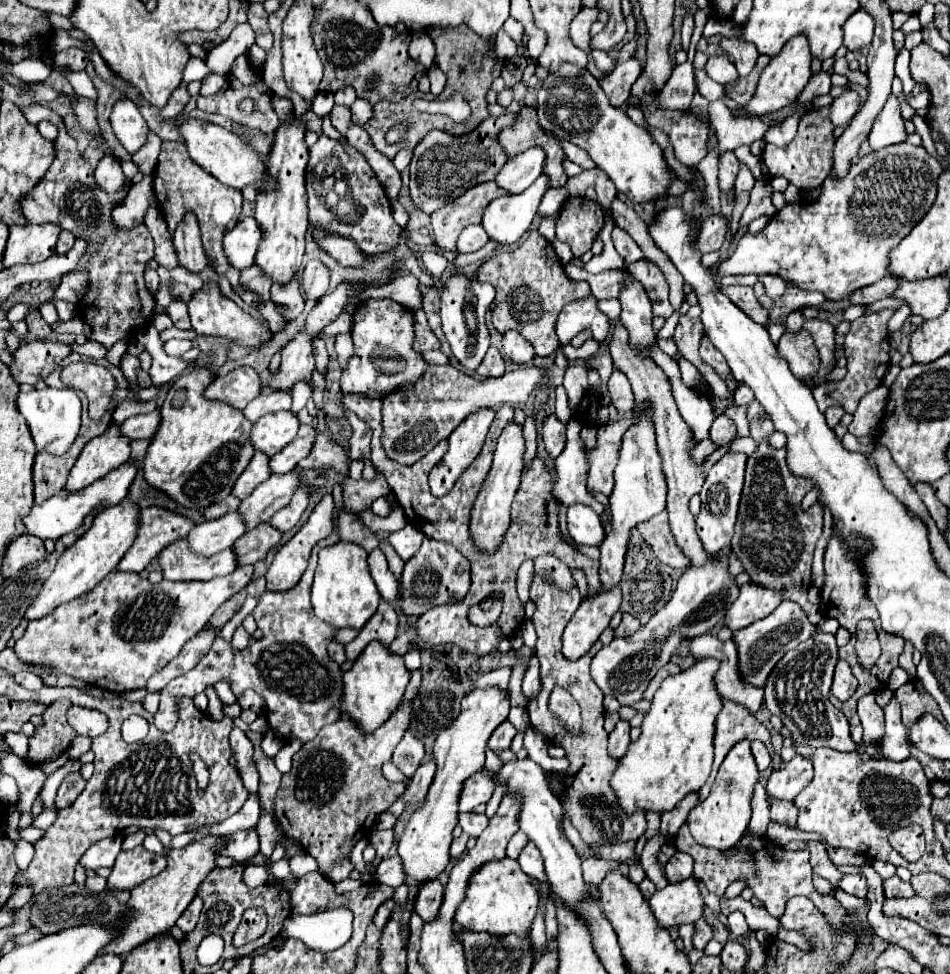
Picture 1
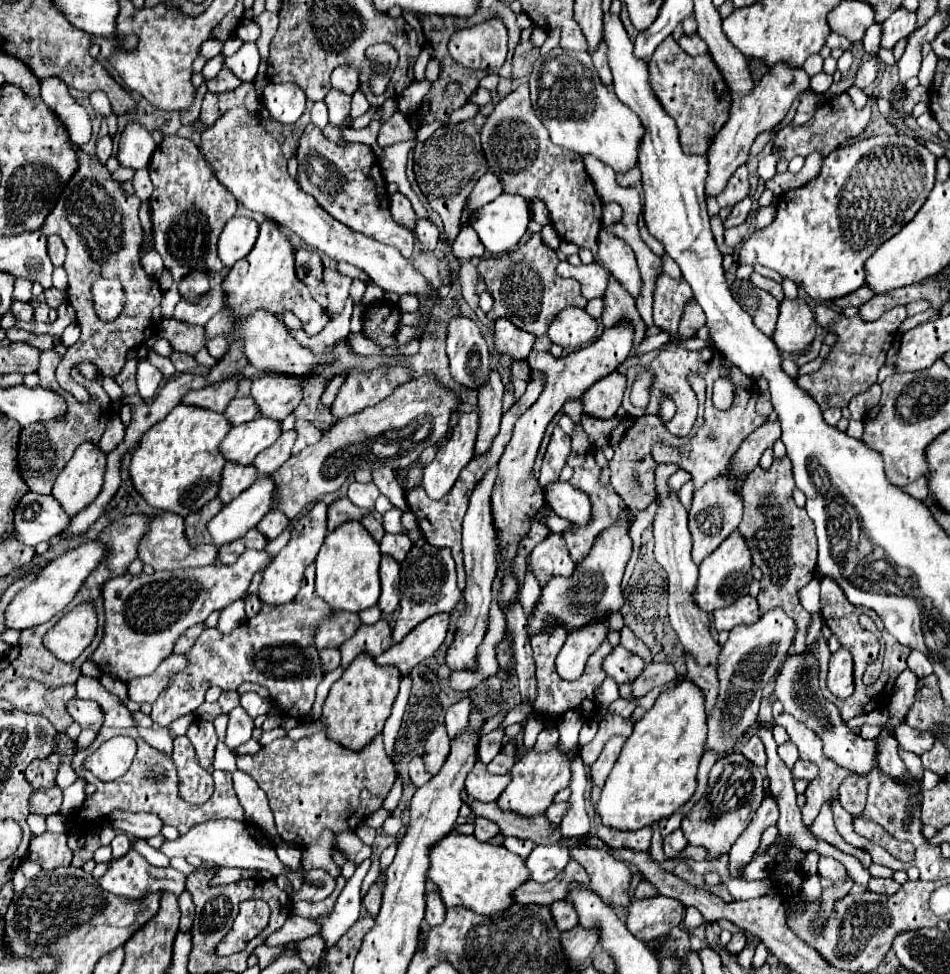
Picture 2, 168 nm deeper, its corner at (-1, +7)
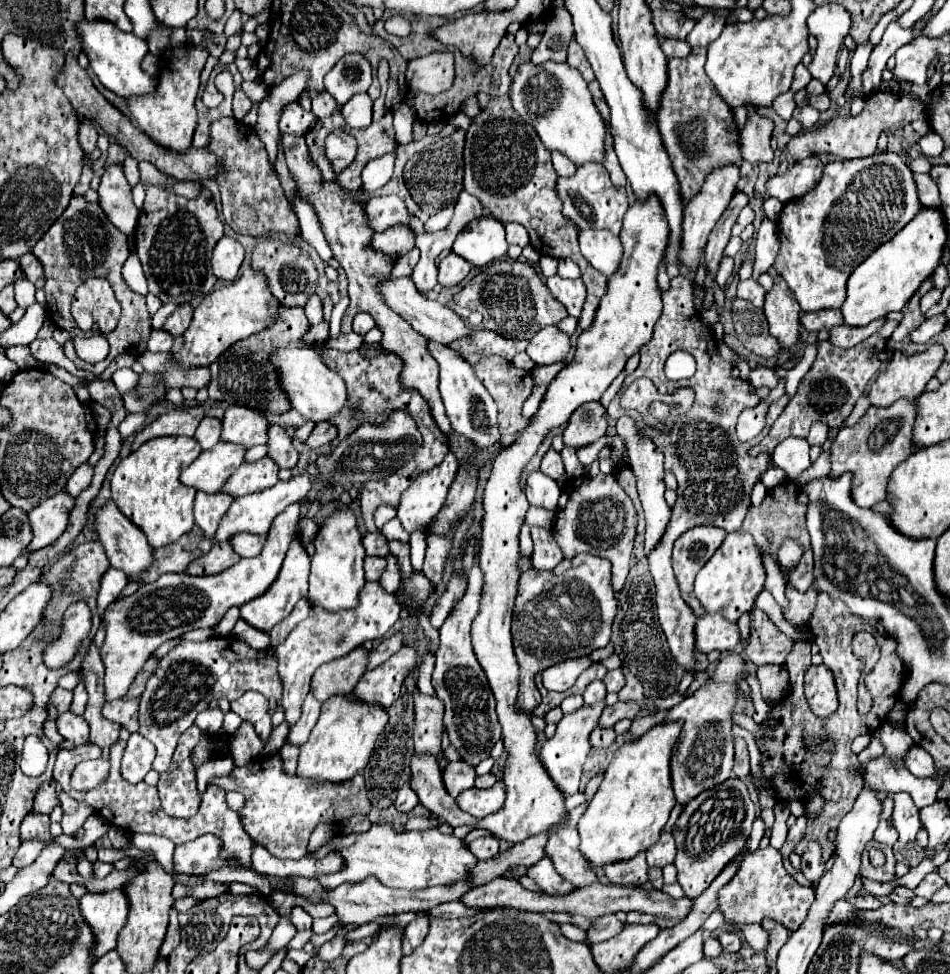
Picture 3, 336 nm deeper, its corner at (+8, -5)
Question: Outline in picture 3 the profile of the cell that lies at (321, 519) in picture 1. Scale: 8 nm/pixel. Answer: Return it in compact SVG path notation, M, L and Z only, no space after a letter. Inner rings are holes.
M296 528L294 532L294 538L290 542L290 548L288 548L288 554L284 558L284 564L282 564L282 570L278 574L278 578L274 580L274 586L270 586L270 590L258 598L254 598L254 602L246 602L246 606L240 606L240 616L242 620L246 620L248 624L252 624L254 628L258 630L264 630L264 632L270 632L274 624L278 624L280 620L284 620L294 604L306 596L308 592L308 574L310 574L310 556L304 548L304 542L300 538L300 528Z

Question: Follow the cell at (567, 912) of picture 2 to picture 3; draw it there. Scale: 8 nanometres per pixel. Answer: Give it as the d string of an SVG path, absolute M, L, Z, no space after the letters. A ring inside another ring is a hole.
M560 924L560 930L562 930L562 934L564 934L566 938L570 938L570 940L576 940L576 942L586 940L584 930L578 928L578 926L574 926L574 924Z

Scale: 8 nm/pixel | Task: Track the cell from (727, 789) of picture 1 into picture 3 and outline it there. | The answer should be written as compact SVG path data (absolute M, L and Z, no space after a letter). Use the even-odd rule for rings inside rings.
M736 776L722 782L722 786L714 786L714 790L698 794L698 798L692 798L686 804L672 834L678 846L674 860L678 868L678 884L688 898L700 896L720 874L720 870L744 848L746 838L752 830L754 816L756 808L750 800L750 792L746 784Z

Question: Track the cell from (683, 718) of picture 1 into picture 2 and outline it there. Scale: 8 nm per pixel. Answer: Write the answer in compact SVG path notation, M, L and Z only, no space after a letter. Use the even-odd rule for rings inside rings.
M683 680L675 688L663 692L655 706L645 712L645 716L635 724L633 734L623 744L623 750L619 754L619 760L615 762L611 774L607 776L607 782L601 790L599 802L595 806L595 812L599 814L603 826L611 830L639 830L645 826L651 826L663 818L669 818L677 808L681 808L695 792L697 786L697 768L699 760L703 756L703 742L707 740L707 724L705 724L705 706L703 706L703 694L691 686L689 680Z

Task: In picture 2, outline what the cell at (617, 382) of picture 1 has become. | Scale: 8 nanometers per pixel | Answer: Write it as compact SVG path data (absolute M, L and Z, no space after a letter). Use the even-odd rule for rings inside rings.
M619 372L609 374L607 378L601 378L595 382L581 398L583 402L583 414L609 420L617 414L617 408L621 406L625 392L625 376Z

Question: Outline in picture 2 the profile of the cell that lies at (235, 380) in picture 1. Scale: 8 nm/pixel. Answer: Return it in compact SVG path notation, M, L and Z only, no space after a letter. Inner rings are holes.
M229 378L229 380L217 382L217 384L209 384L201 390L187 392L181 398L181 404L197 406L197 408L213 410L213 412L223 412L227 408L227 402L231 402L231 398L235 398L235 390L237 390L237 378Z

